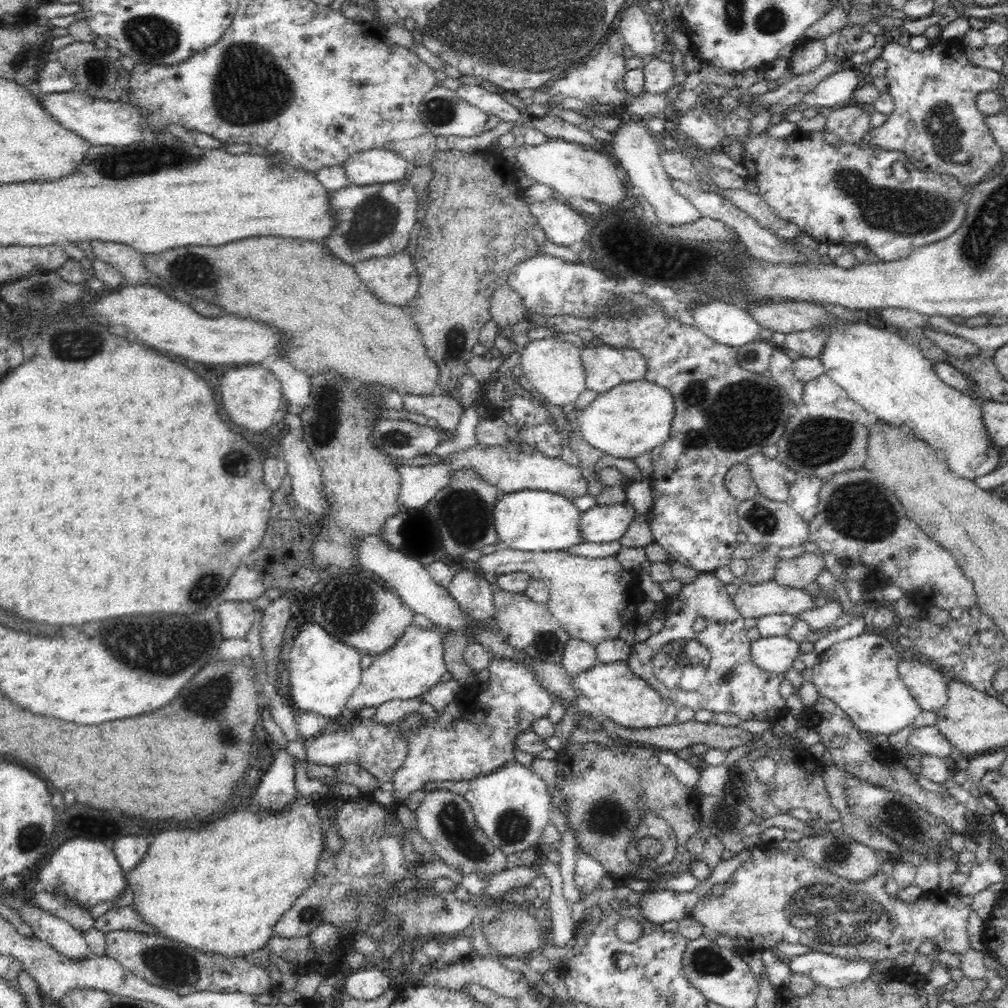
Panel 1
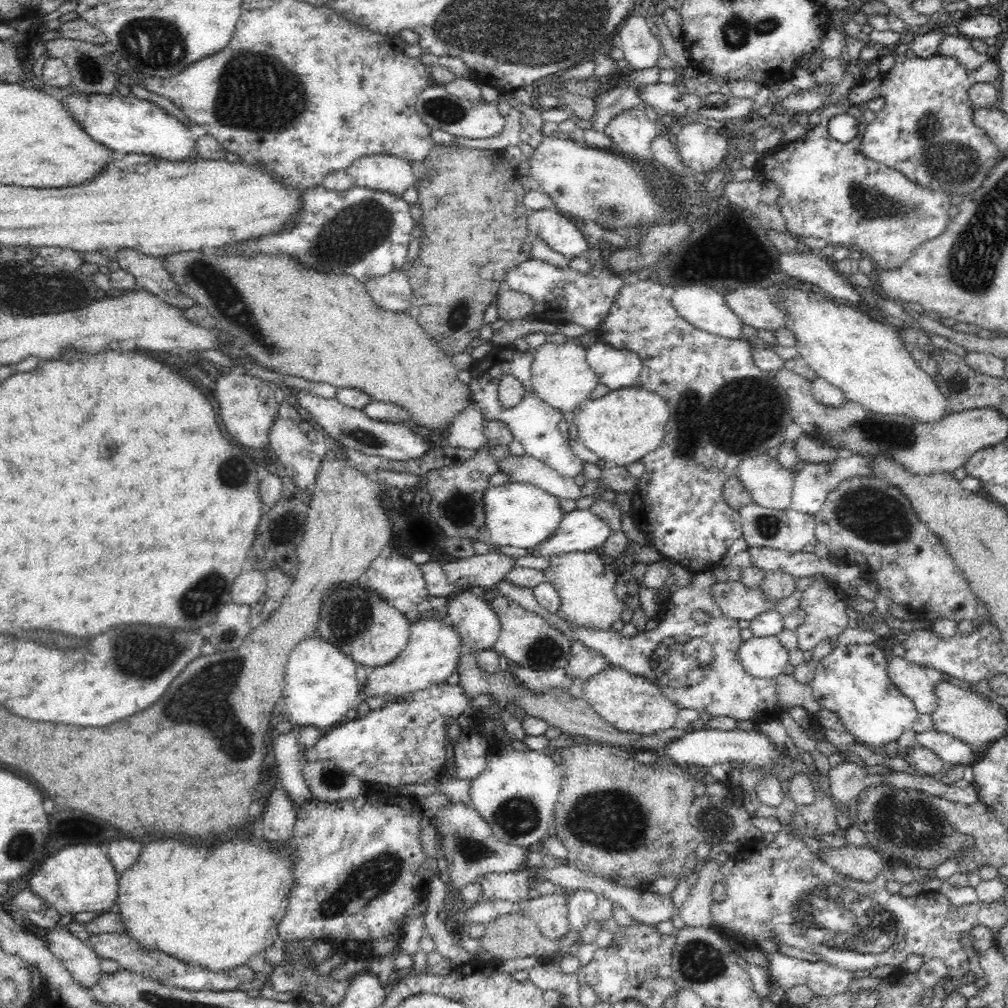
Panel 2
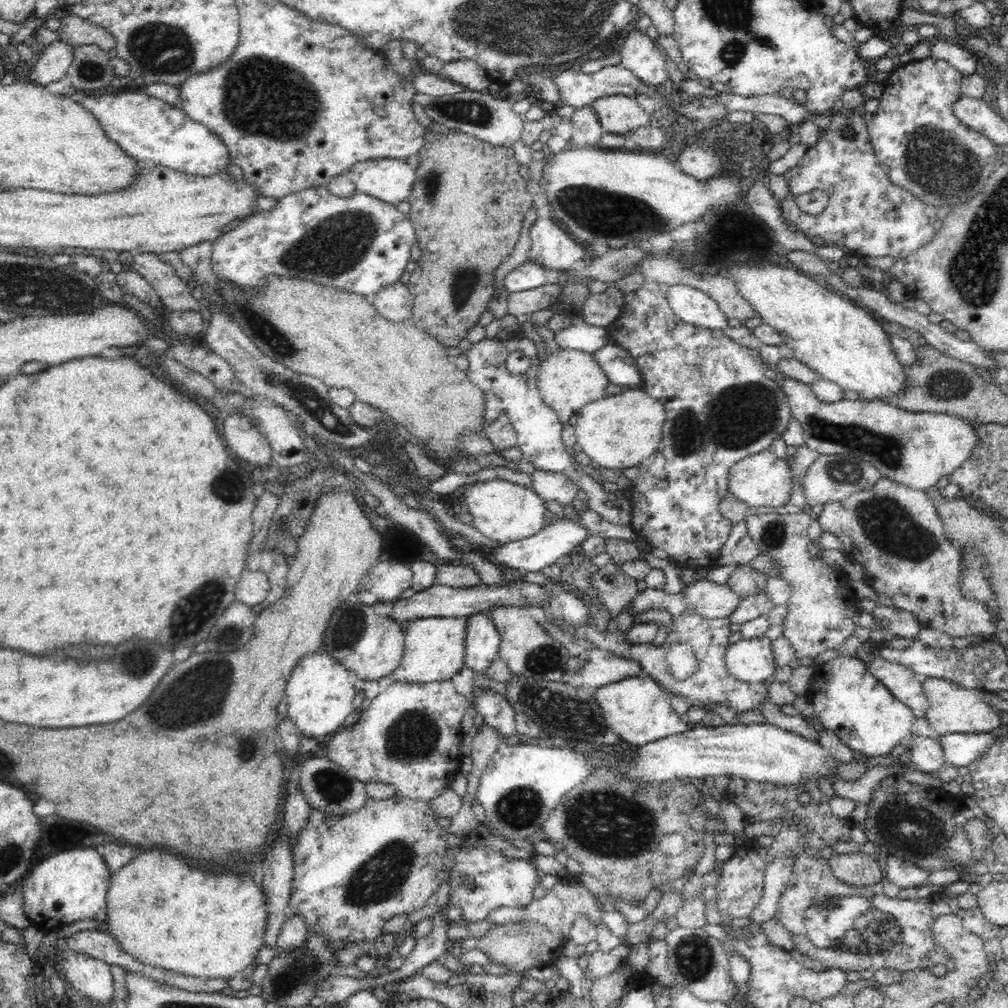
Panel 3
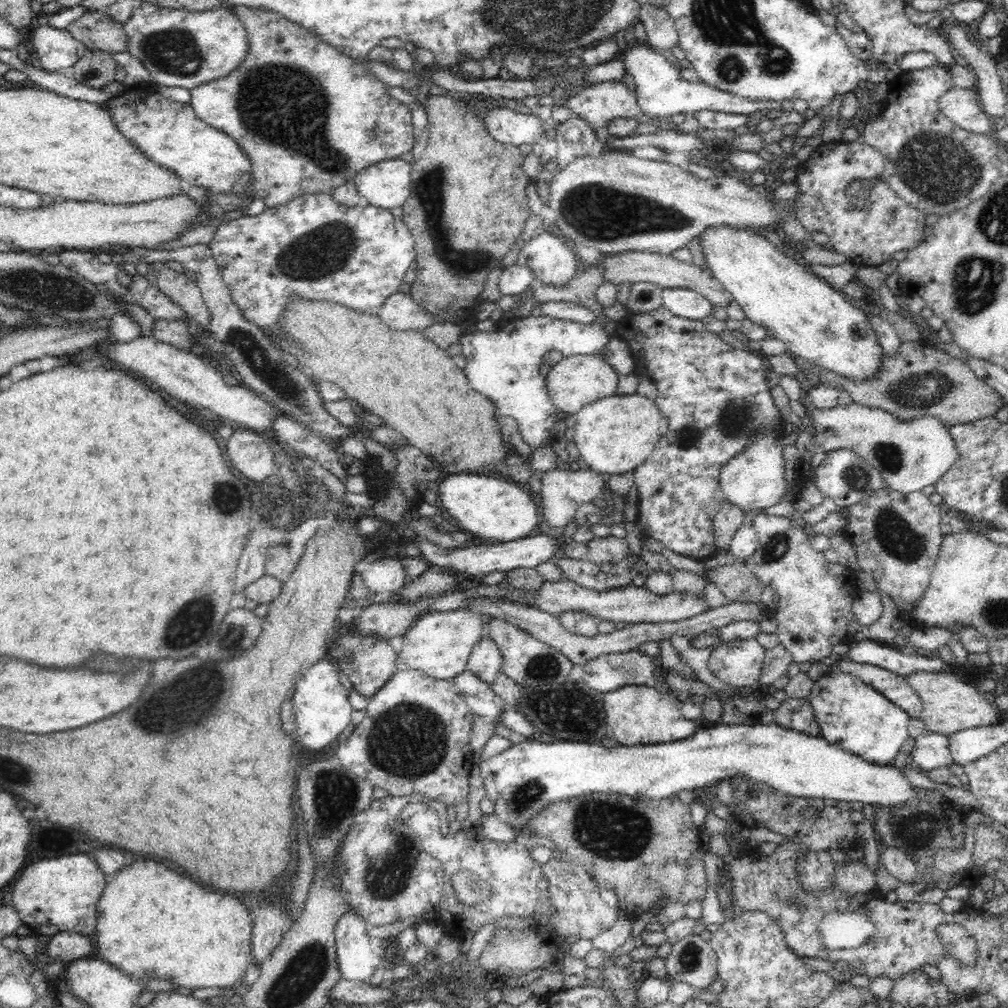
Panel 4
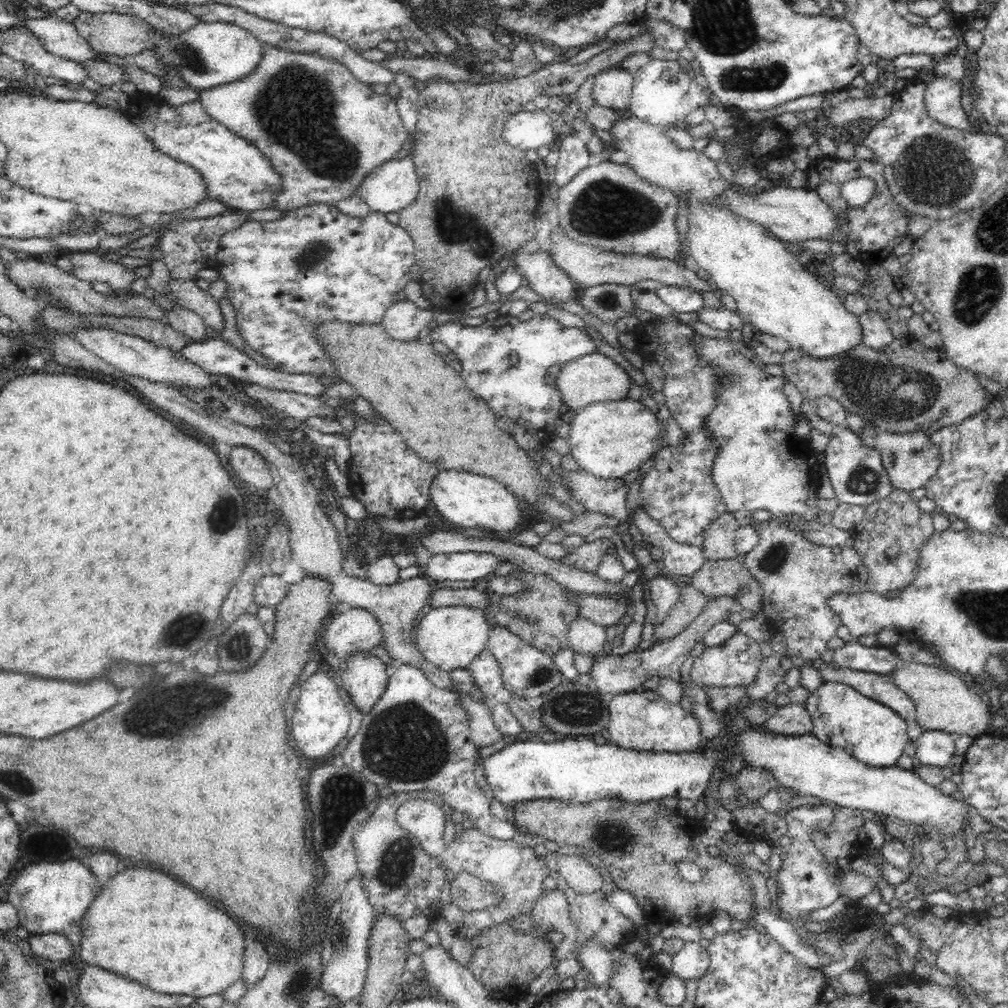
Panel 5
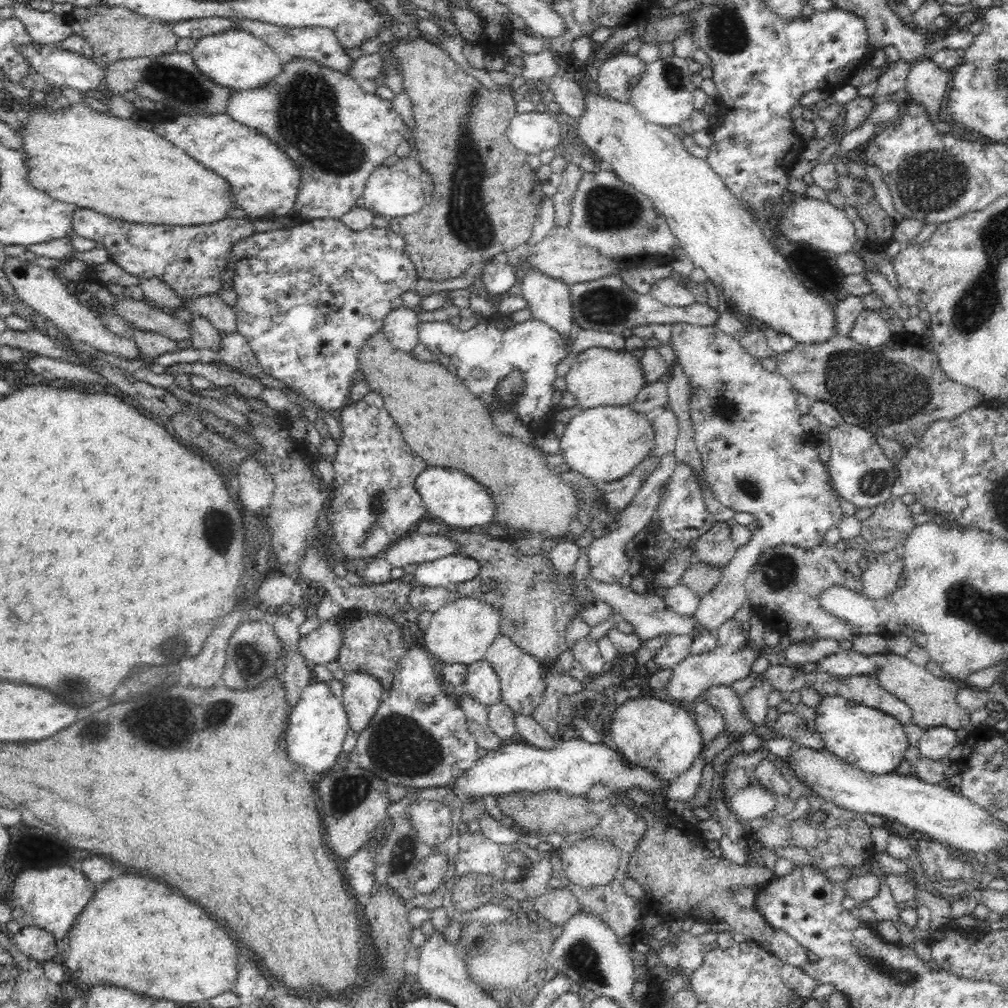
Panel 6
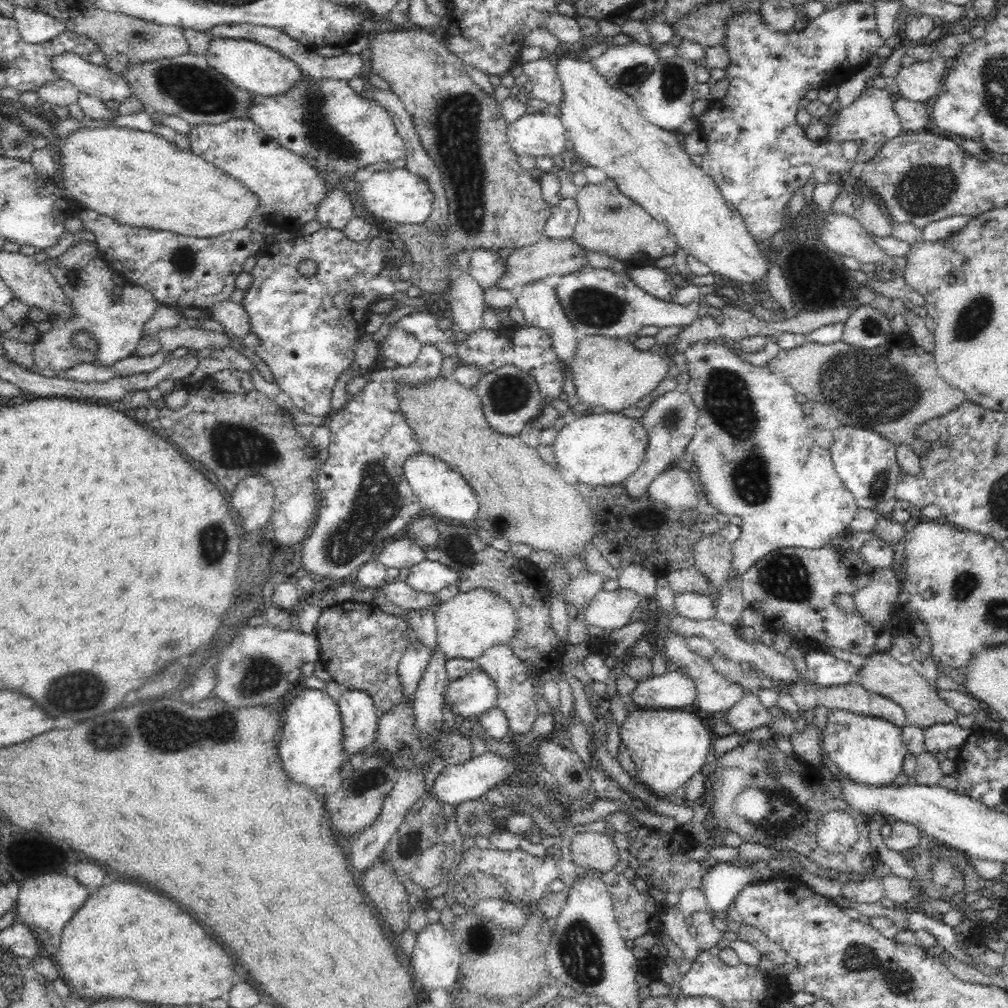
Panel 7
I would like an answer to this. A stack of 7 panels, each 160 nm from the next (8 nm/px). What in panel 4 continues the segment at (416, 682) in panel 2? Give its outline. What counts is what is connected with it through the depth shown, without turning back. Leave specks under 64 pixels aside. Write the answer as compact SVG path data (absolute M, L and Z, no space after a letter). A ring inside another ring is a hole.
M468 609L424 612L404 633L400 654L405 657L407 668L422 671L438 680L453 679L462 674L474 644L486 635L486 625L482 624L479 615Z

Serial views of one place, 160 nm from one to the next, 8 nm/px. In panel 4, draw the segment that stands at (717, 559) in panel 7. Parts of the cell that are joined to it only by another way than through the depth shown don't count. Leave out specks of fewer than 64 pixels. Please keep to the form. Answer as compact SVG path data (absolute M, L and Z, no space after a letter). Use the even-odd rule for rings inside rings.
M727 502L717 513L713 520L713 533L715 536L716 554L729 552L730 542L736 531L744 522L745 510Z

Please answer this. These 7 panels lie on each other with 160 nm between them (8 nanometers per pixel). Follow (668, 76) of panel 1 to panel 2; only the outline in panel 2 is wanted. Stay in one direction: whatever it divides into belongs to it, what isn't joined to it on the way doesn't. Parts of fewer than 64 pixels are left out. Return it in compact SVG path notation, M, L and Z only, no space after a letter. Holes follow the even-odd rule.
M646 68L646 70L631 70L630 76L624 78L608 92L602 93L594 101L594 116L589 120L591 130L604 133L609 122L623 110L629 108L643 109L645 102L640 98L641 90L646 85L658 82L660 68Z

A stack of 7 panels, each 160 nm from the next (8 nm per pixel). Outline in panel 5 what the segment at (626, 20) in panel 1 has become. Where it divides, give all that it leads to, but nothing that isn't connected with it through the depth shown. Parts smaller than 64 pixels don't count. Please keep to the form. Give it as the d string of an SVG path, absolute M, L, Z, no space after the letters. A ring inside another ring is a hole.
M650 59L633 74L633 77L628 112L649 122L650 125L666 128L675 126L675 122L684 121L686 116L699 106L705 108L705 106L715 103L720 105L708 87L704 88L698 85L689 68L682 66L675 59Z

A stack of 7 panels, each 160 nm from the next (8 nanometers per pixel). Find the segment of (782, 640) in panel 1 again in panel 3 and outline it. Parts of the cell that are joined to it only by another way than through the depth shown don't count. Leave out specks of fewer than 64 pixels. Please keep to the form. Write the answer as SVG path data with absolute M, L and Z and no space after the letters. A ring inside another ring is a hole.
M768 637L741 639L725 652L725 663L730 676L742 682L769 682L775 666L772 641Z

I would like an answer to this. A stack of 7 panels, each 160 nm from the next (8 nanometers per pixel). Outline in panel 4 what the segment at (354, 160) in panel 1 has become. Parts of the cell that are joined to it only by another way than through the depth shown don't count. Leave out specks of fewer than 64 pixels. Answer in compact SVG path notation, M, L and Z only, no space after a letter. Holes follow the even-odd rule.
M402 159L382 160L353 177L364 201L378 208L402 206L411 193L411 163Z

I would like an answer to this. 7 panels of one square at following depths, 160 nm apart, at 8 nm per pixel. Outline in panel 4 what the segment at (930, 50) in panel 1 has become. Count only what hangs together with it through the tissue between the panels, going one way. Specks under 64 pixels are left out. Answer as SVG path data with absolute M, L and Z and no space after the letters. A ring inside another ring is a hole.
M936 64L922 70L897 71L888 83L888 95L880 104L880 114L870 120L860 136L862 142L882 153L885 162L883 180L898 198L926 215L948 215L982 198L1001 175L998 169L1001 165L998 160L999 141L992 135L977 135L960 129L939 111L938 99L955 86L947 67Z

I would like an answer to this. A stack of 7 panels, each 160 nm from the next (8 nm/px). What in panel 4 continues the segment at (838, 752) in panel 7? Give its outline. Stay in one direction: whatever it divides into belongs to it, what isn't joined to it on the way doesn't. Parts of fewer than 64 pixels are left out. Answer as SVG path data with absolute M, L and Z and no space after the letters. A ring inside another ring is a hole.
M832 670L822 678L818 678L807 699L818 721L822 738L825 738L830 744L838 745L846 752L858 755L874 764L892 764L896 754L900 752L904 740L909 736L911 718L905 710L898 708L877 690L860 681L858 677L846 674L841 670Z

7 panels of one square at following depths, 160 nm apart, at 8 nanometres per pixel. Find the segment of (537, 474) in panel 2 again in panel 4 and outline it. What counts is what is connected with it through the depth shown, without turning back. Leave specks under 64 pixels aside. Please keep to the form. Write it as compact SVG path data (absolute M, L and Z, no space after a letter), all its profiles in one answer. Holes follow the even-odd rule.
M550 469L541 477L541 493L538 499L541 507L542 528L549 531L560 532L567 524L576 518L575 513L581 504L590 504L607 488L604 482L606 476L594 473L592 470L578 469L567 472L566 470Z

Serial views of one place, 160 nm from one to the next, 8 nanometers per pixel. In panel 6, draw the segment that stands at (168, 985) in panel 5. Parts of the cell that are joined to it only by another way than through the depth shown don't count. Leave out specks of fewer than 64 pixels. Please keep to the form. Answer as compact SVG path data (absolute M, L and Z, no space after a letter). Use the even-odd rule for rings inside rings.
M120 876L102 884L102 888L88 902L69 930L70 944L61 956L70 968L70 980L80 980L88 986L98 982L106 986L122 986L136 994L150 998L171 1000L181 1006L200 1005L219 994L233 992L244 952L224 932L220 922L206 916L206 912L178 896L168 886L142 876Z

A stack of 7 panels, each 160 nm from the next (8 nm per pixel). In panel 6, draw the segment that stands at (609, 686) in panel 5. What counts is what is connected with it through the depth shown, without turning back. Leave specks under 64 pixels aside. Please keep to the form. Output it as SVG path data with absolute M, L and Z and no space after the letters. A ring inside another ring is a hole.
M677 323L672 326L670 345L675 352L684 374L689 379L689 406L694 427L696 448L702 455L702 465L707 487L715 499L734 510L750 512L762 527L759 535L753 536L746 544L735 550L730 562L722 568L720 582L705 594L699 603L694 634L670 635L666 644L653 657L658 668L674 668L689 655L692 639L707 630L718 630L724 622L732 619L747 601L746 579L752 572L758 558L781 544L793 544L804 549L813 549L824 541L828 528L837 526L844 517L838 501L837 490L833 486L829 468L819 458L819 435L807 433L800 425L803 411L798 409L790 380L777 372L769 372L762 367L762 360L744 351L740 342L719 330L717 326L699 326Z

